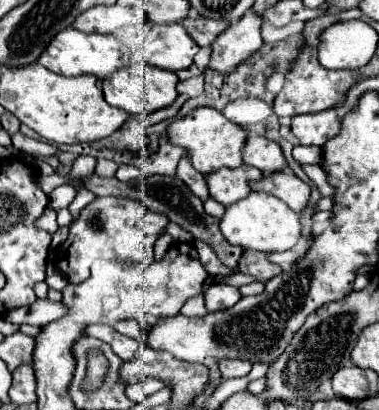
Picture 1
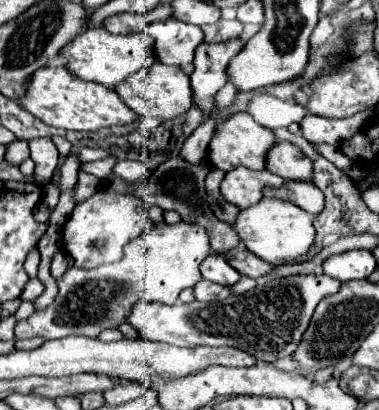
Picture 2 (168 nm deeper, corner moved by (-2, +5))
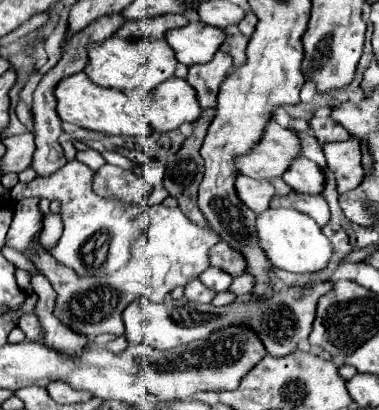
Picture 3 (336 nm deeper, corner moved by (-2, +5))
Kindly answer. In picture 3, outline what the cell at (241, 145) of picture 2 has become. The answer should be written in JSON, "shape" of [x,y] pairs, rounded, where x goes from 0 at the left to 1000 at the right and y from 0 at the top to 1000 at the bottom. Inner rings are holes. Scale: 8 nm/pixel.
{"shape":[[[712,293],[686,337],[686,351],[675,351],[675,361],[665,361],[654,376],[623,380],[617,395],[633,424],[712,439],[744,429],[781,380],[792,380],[792,341],[781,322]]]}

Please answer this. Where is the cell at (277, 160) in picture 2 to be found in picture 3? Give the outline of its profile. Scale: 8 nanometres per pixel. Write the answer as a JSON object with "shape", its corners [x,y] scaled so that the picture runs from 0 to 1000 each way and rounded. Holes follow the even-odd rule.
{"shape":[[[802,380],[776,385],[744,434],[781,468],[844,473],[855,463],[855,420],[834,405],[834,395]]]}

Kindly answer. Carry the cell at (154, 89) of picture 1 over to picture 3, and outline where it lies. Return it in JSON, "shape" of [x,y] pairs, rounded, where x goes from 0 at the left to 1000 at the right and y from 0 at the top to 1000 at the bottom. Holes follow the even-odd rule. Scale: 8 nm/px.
{"shape":[[[470,185],[433,195],[385,239],[375,273],[412,322],[449,322],[485,298],[517,298],[533,278],[517,220]]]}

